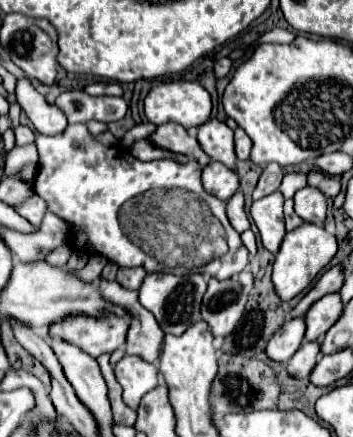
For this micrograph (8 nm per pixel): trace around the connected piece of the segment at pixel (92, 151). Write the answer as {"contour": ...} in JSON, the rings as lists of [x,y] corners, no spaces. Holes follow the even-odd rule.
{"contour":[[[86,124],[68,126],[58,136],[38,134],[36,146],[40,152],[40,168],[34,180],[34,192],[46,200],[50,212],[70,224],[72,244],[78,244],[80,250],[84,250],[84,246],[90,242],[98,254],[106,256],[118,266],[144,266],[146,272],[200,272],[218,280],[228,280],[246,268],[248,250],[244,248],[240,234],[228,222],[226,204],[206,194],[200,182],[202,168],[194,160],[190,160],[188,164],[178,164],[174,160],[154,160],[144,164],[120,144],[102,146],[100,142],[96,142],[88,134]],[[72,142],[80,142],[80,146],[74,148]],[[208,202],[214,202],[216,216],[210,212]],[[168,234],[182,234],[184,242],[180,244],[178,238]],[[210,262],[214,262],[214,268],[204,268]]]}

